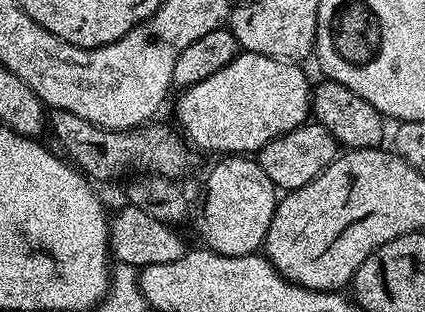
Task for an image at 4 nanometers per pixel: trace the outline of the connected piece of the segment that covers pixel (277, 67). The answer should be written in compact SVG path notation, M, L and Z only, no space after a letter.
M242 51L231 63L224 65L224 69L216 69L212 77L204 77L204 81L185 88L179 94L182 96L178 99L177 126L187 144L193 145L199 152L257 153L276 136L288 133L307 122L310 115L312 83L311 80L306 80L302 69L297 63L285 63L251 51Z

